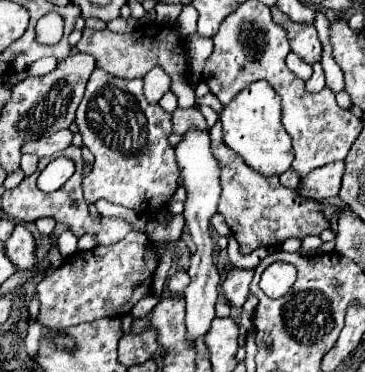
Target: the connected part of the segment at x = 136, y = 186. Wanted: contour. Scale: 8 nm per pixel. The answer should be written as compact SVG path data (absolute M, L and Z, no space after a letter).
M95 69L75 123L85 147L95 155L95 165L83 179L87 203L105 199L135 211L155 211L169 203L179 177L175 149L167 139L173 133L171 115L159 105L147 103L143 79L119 79L103 69Z

